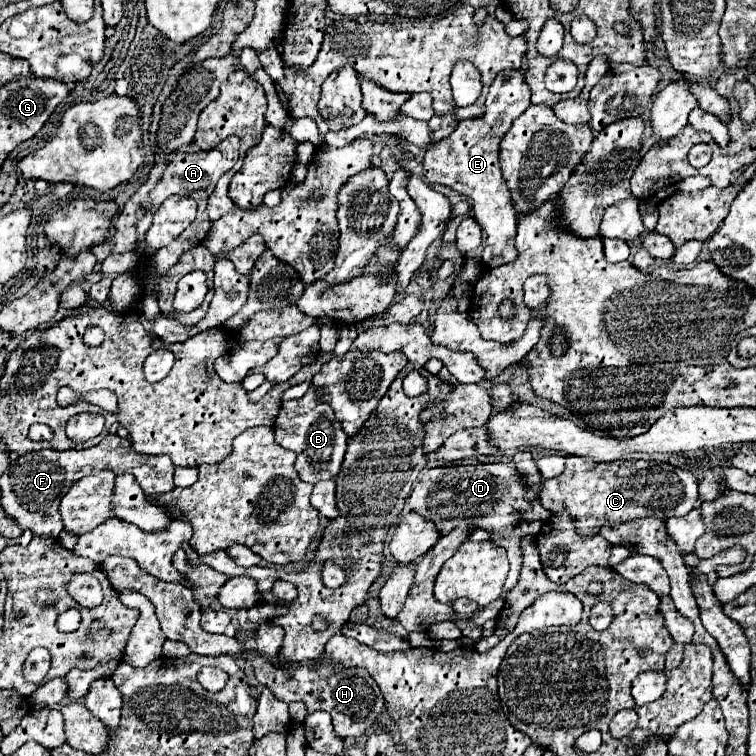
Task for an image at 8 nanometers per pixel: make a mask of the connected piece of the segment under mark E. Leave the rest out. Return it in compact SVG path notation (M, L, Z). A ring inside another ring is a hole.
M504 70L500 72L486 96L486 114L482 118L462 120L456 130L432 144L424 156L424 176L428 182L444 184L464 196L472 198L472 212L476 222L486 232L486 244L482 250L481 260L489 268L516 260L516 212L510 202L508 186L504 184L500 162L498 162L498 146L502 136L510 130L514 118L518 118L524 108L530 106L530 90L524 82L520 70Z

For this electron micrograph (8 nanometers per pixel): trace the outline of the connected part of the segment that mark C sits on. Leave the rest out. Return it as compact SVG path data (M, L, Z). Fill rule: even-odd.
M566 456L566 468L560 476L544 480L540 490L540 500L546 510L556 514L564 506L568 508L570 516L578 520L578 532L580 534L596 534L598 526L604 522L628 522L632 518L644 518L644 516L656 516L660 520L668 520L672 516L684 516L690 510L696 508L696 502L700 496L696 494L698 478L688 468L676 468L668 462L656 462L656 460L618 460L618 462L588 462L588 458L580 456Z

